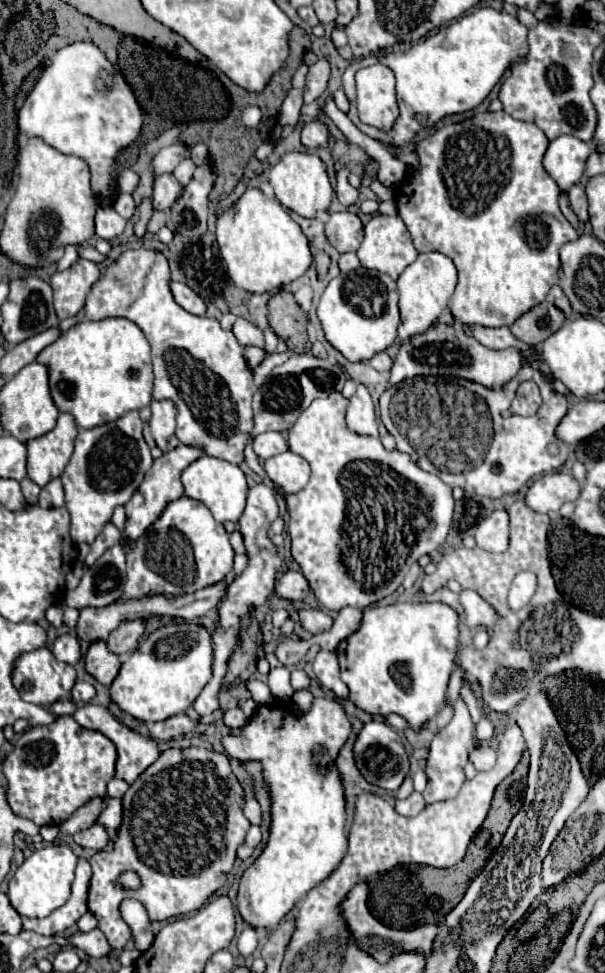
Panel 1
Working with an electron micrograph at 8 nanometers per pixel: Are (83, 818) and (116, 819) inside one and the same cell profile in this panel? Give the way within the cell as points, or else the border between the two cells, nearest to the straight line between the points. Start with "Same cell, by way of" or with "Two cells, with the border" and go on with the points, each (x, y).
Two cells, with the border (96, 824), (96, 819), (98, 818), (100, 811), (102, 811), (103, 806), (105, 806), (106, 797)

